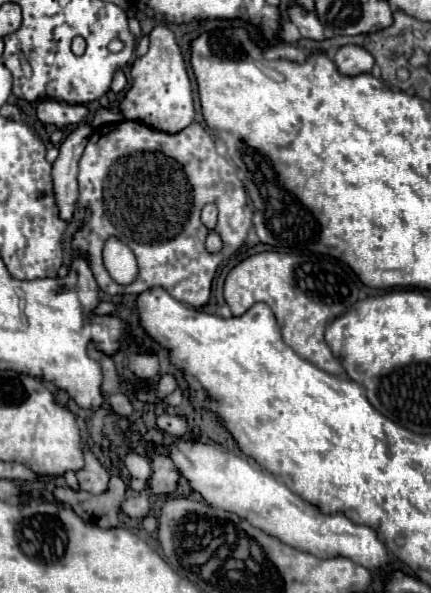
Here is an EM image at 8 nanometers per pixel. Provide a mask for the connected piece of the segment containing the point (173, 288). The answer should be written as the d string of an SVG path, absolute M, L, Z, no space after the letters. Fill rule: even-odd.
M140 121L104 123L96 127L80 159L78 185L80 185L80 205L90 209L92 217L88 223L80 227L80 233L72 235L72 249L88 257L90 261L88 265L98 281L98 287L106 295L124 295L124 293L140 295L152 285L160 285L176 301L186 303L194 309L200 309L210 301L212 279L218 265L244 245L246 235L252 227L252 201L248 193L244 191L244 185L240 183L234 167L226 161L226 157L218 155L214 139L198 123L190 123L186 129L174 135L152 129ZM206 203L214 203L218 207L216 233L222 237L224 249L216 255L210 255L204 249L204 239L208 235L208 229L200 221L200 211ZM112 235L118 237L122 243L126 243L138 259L140 271L138 271L138 279L132 285L124 287L114 283L114 279L108 275L108 271L102 265L102 247L104 247L104 241Z

